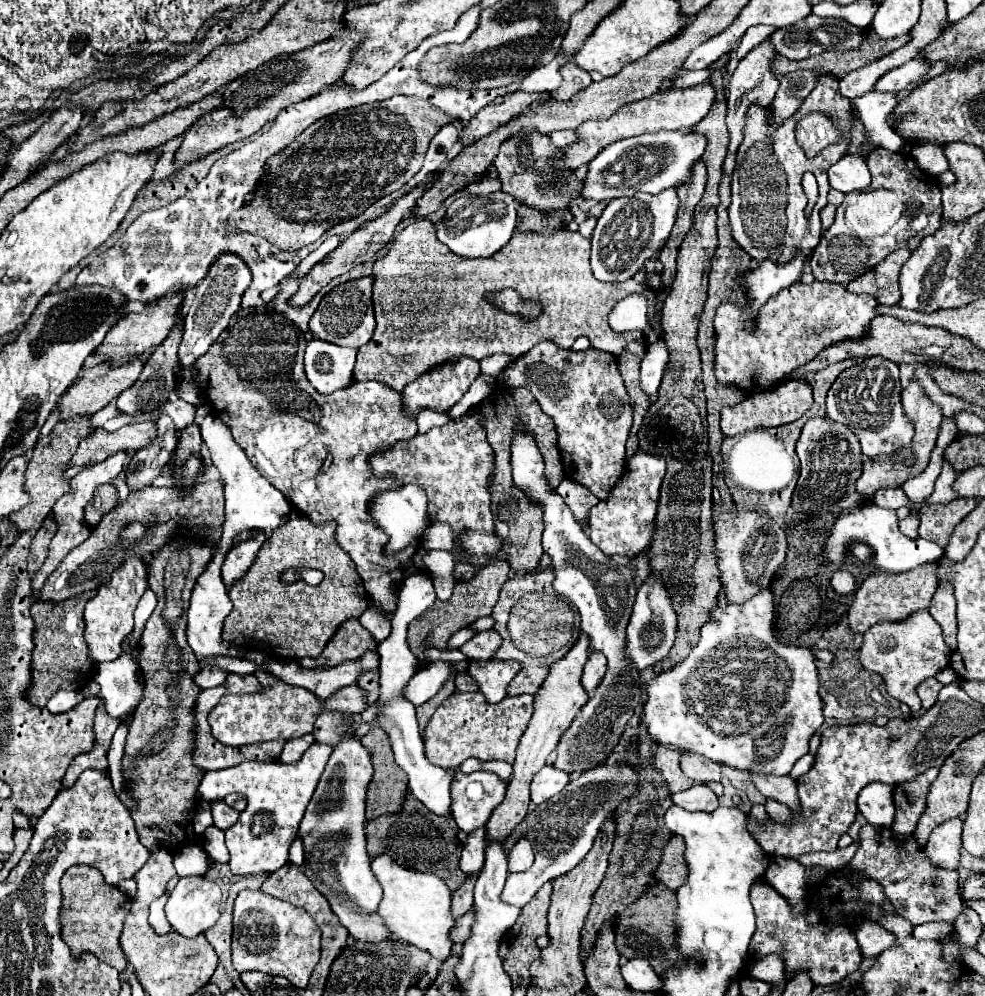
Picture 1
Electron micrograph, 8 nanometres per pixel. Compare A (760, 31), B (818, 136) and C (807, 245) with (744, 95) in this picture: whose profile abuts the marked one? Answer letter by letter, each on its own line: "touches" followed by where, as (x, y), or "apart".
A: touches (753, 47)
B: apart
C: touches (744, 121)

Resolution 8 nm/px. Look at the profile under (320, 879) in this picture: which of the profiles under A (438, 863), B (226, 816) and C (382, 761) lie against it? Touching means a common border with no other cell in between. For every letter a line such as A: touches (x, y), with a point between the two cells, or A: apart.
A: touches (366, 840)
B: apart
C: touches (371, 777)

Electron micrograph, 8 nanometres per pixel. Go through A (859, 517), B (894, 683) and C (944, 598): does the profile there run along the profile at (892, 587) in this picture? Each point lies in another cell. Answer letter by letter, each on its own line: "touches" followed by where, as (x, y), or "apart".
A: touches (905, 571)
B: touches (889, 621)
C: touches (932, 596)

